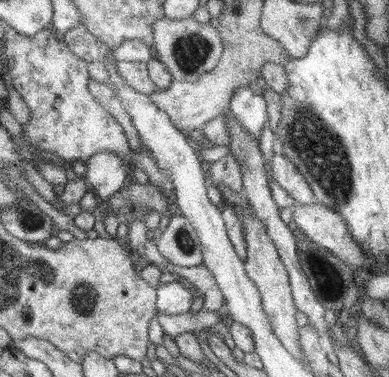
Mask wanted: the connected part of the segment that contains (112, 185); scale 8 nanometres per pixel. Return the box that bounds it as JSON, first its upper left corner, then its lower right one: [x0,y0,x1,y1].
[85,152,127,204]

